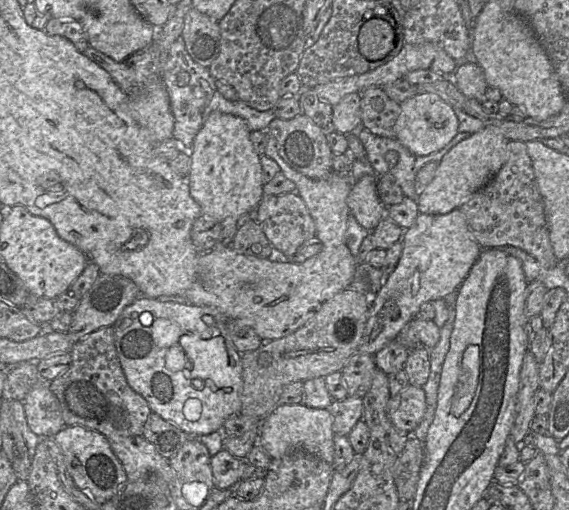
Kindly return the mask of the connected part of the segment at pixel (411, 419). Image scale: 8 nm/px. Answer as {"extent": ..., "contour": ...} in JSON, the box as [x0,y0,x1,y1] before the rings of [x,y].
{"extent":[386,385,426,435],"contour":[[[407,385],[387,402],[386,413],[397,431],[406,435],[420,424],[426,410],[425,393],[422,387]]]}

